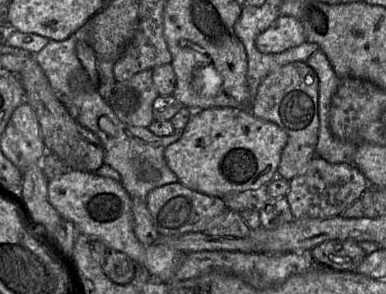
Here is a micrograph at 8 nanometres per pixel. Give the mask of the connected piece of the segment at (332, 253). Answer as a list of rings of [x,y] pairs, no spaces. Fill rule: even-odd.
[[[351,239],[327,240],[314,246],[309,252],[315,262],[345,271],[355,271],[367,255],[360,242]]]

